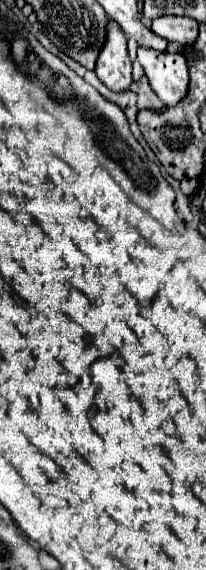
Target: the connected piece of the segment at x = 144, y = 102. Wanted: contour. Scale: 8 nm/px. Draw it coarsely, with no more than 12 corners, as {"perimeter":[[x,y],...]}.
{"perimeter":[[148,78],[138,82],[138,108],[162,110]]}

